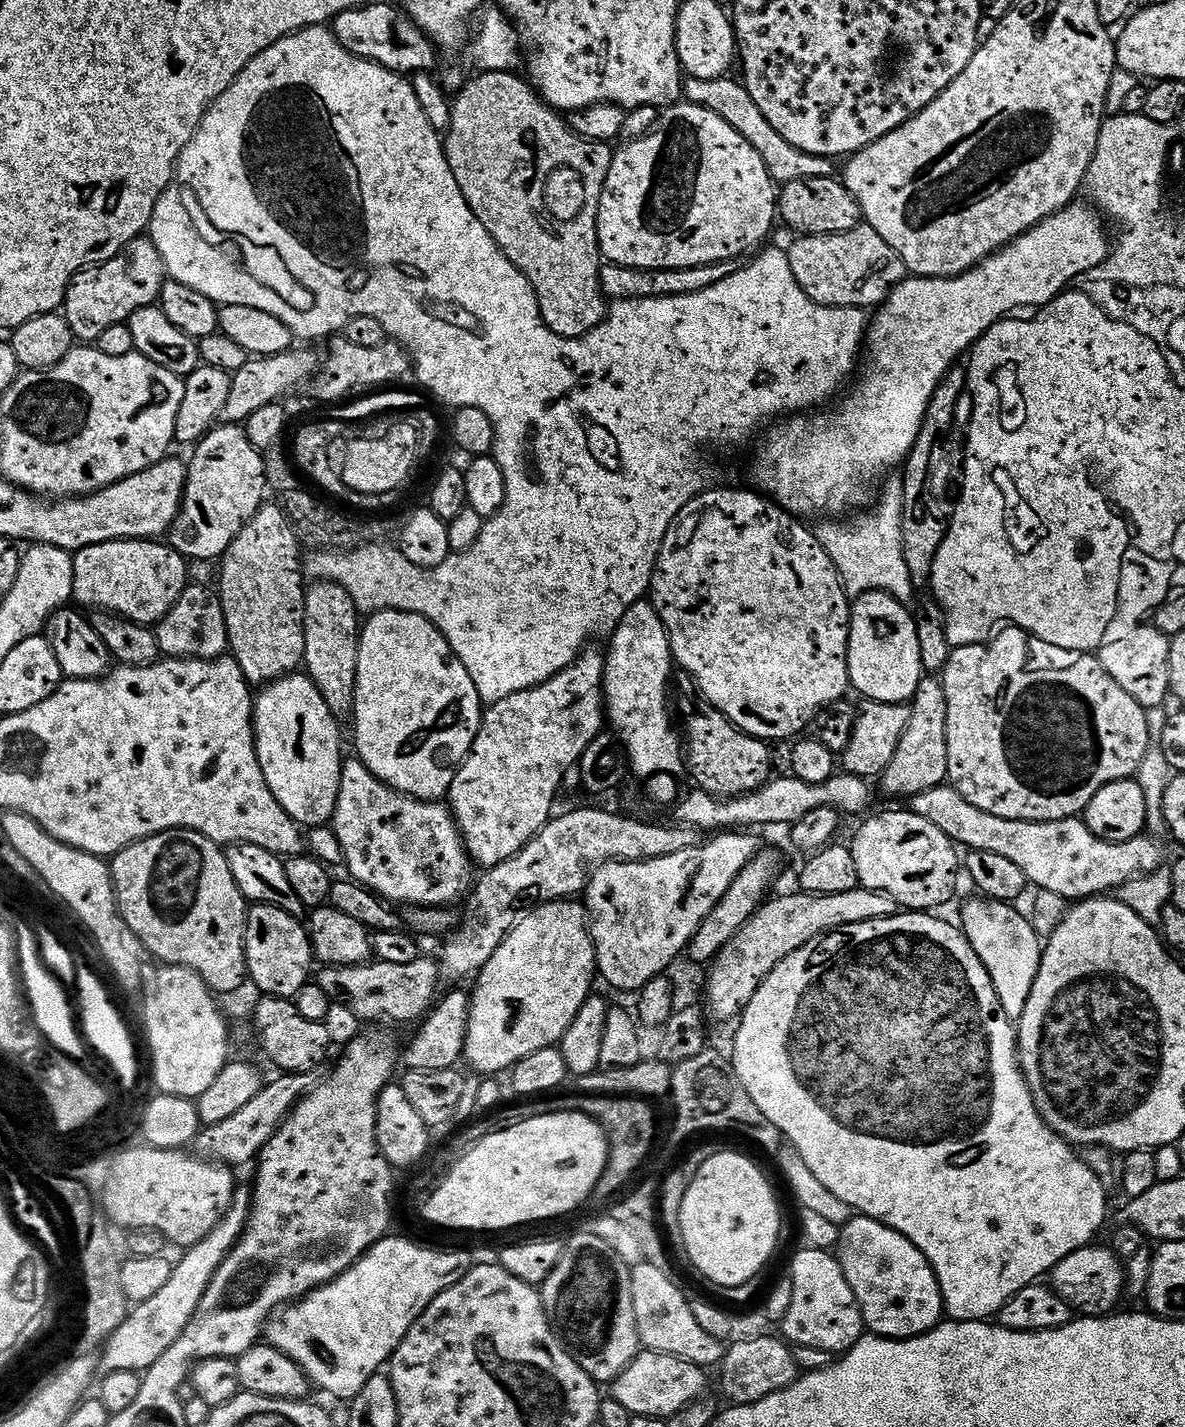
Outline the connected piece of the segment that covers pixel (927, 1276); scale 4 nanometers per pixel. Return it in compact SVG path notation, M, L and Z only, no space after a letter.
M859 1214L853 1215L839 1232L840 1245L834 1248L834 1255L844 1270L844 1277L854 1290L856 1300L860 1304L860 1312L864 1315L864 1327L871 1335L883 1336L886 1340L910 1340L931 1332L941 1323L946 1309L944 1292L940 1288L936 1271L928 1265L928 1259L905 1236L882 1222Z

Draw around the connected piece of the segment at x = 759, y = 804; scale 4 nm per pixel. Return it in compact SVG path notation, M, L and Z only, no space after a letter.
M791 774L785 776L785 780L769 779L763 788L732 800L732 812L736 812L736 816L744 816L744 826L784 823L787 825L789 822L798 821L806 814L810 814L810 810L818 810L822 806L835 808L845 817L869 811L867 808L872 800L872 788L868 785L871 783L863 776L833 774L824 784L807 784Z

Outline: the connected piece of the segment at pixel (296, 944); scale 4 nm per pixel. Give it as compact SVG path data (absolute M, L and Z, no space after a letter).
M256 902L248 909L248 924L244 927L244 949L248 963L248 976L261 988L261 993L270 996L292 998L309 983L308 967L314 964L312 941L308 929L296 916L288 913L287 907L276 902Z

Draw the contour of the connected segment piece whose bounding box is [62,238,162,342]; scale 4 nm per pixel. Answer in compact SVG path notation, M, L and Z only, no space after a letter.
M141 238L131 245L127 255L116 256L110 262L89 268L74 277L68 285L68 291L64 293L63 318L77 341L99 341L100 335L111 324L121 323L122 318L131 317L137 308L155 305L161 283L160 255L156 253L151 239Z

